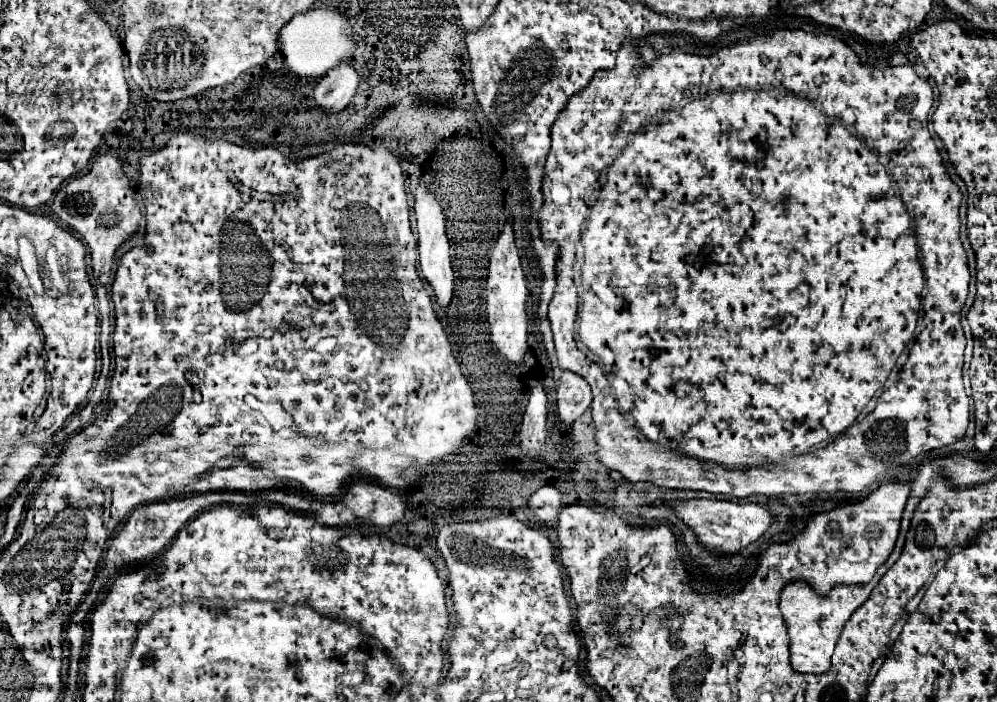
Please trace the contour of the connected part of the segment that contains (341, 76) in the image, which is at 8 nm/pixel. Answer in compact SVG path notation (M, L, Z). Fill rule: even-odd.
M340 63L328 71L314 87L316 105L328 113L340 113L354 97L358 81L358 73L348 63Z

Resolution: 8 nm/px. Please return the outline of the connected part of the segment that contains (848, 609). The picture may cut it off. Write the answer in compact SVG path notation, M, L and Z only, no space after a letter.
M904 511L902 517L902 527L900 527L900 535L896 541L894 551L890 553L888 561L876 571L876 575L872 577L872 581L864 583L864 585L838 585L834 587L826 597L820 597L810 585L806 585L804 581L796 581L792 585L788 585L782 591L782 599L780 599L780 609L782 615L788 623L788 635L790 635L790 665L794 671L798 673L826 673L830 669L830 657L834 653L834 647L840 639L840 633L846 625L846 621L850 619L850 615L870 597L872 589L878 585L878 581L884 577L884 573L896 563L896 559L902 553L904 547L904 539L910 527L910 519L912 519L914 511Z

